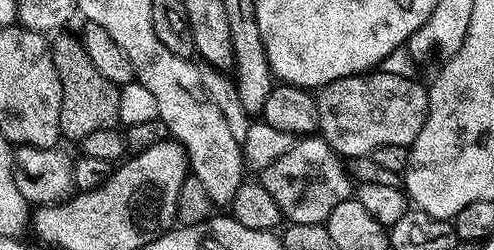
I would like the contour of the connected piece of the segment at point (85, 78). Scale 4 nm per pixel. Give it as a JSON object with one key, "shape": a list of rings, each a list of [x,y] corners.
{"shape":[[[59,35],[52,44],[56,74],[60,74],[60,86],[62,87],[60,130],[67,141],[70,139],[74,142],[81,142],[95,130],[119,127],[119,85],[108,82],[108,78],[104,78],[104,74],[100,74],[100,70],[96,70],[96,66],[92,66],[92,58],[88,58],[81,41],[75,37],[73,40],[72,37],[66,35]]]}

